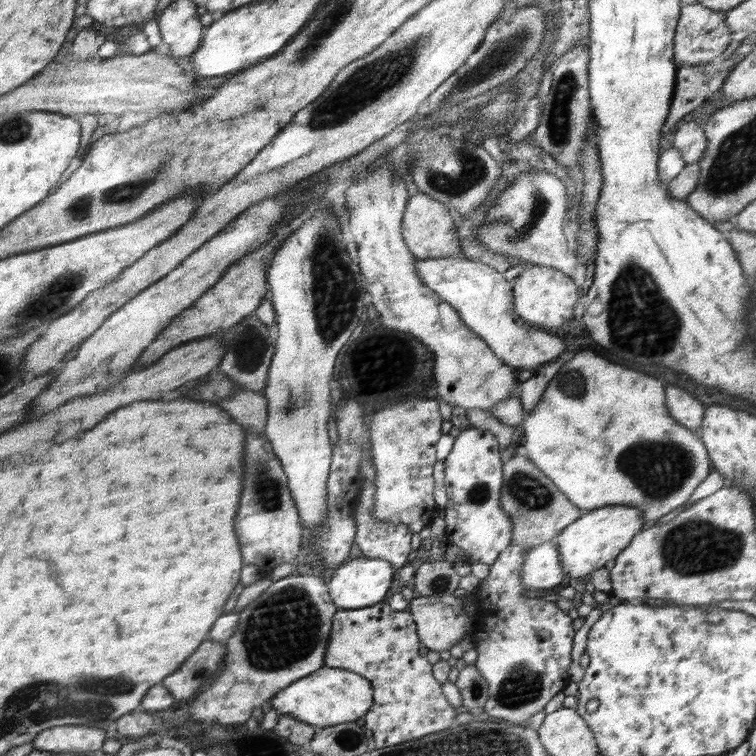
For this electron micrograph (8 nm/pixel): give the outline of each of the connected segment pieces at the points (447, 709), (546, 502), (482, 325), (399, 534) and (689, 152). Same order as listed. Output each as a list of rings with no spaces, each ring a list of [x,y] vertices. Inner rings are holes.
[[[386,600],[372,607],[340,609],[336,624],[331,624],[331,633],[332,640],[327,644],[328,667],[360,673],[360,676],[367,677],[372,685],[372,712],[368,712],[364,720],[365,728],[370,728],[372,736],[375,736],[376,749],[399,746],[401,743],[452,727],[457,711],[442,696],[439,681],[432,678],[433,665],[424,656],[420,656],[418,626],[408,610],[394,611]]]
[[[515,455],[503,463],[502,504],[504,513],[508,513],[513,524],[512,545],[525,544],[535,547],[547,543],[585,513],[572,504],[535,464],[520,455]]]
[[[460,257],[448,259],[420,260],[416,258],[416,269],[422,284],[430,288],[444,302],[451,304],[472,332],[482,337],[495,356],[509,364],[512,369],[536,370],[552,360],[558,360],[562,352],[566,352],[565,342],[562,339],[548,334],[548,331],[534,330],[528,321],[525,321],[515,311],[512,304],[512,286],[510,282],[494,268],[479,261]]]
[[[363,480],[362,494],[359,496],[360,504],[359,507],[355,508],[354,512],[355,523],[358,525],[358,534],[355,536],[355,542],[365,557],[384,559],[400,568],[400,566],[406,565],[406,560],[408,560],[410,552],[413,551],[410,548],[410,538],[412,538],[413,532],[404,524],[390,524],[373,517],[376,502],[375,492],[376,487],[372,483]]]
[[[689,121],[682,124],[675,134],[674,148],[682,155],[685,164],[696,163],[703,157],[708,146],[708,139],[704,132],[703,121]]]

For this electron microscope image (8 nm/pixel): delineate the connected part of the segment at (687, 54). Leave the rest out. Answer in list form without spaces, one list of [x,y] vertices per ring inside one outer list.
[[[698,3],[685,4],[683,16],[680,18],[679,28],[676,29],[675,57],[681,64],[688,66],[705,66],[709,62],[719,60],[722,52],[731,43],[733,32],[724,24],[727,14],[725,11],[706,8]]]

